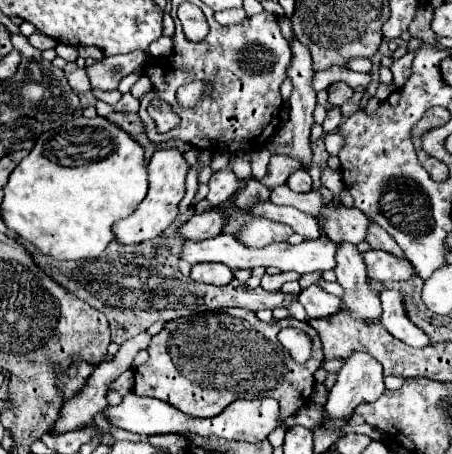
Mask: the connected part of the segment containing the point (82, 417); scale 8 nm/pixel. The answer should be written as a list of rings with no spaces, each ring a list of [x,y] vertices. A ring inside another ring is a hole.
[[[142,332],[142,334],[134,336],[132,340],[127,340],[124,344],[121,344],[120,350],[118,350],[118,354],[114,356],[112,362],[102,362],[102,364],[96,368],[96,372],[90,376],[90,380],[88,380],[88,384],[84,386],[84,390],[82,390],[76,398],[68,400],[68,402],[62,406],[60,418],[56,420],[56,426],[54,426],[54,434],[62,434],[62,432],[68,432],[68,430],[78,430],[80,424],[92,422],[98,412],[106,410],[106,408],[108,408],[108,402],[106,402],[106,390],[108,390],[108,386],[110,386],[122,372],[126,372],[126,370],[132,366],[134,356],[136,356],[142,348],[148,348],[148,344],[150,344],[150,336],[148,336],[146,332]]]

